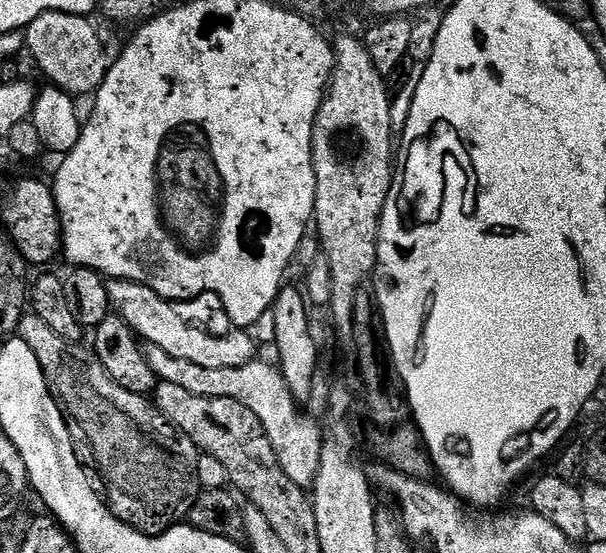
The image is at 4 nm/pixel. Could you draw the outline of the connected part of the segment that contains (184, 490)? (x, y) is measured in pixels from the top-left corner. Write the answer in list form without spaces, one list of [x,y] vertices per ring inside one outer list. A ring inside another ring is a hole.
[[[29,311],[22,316],[19,336],[37,352],[45,369],[51,395],[65,414],[73,445],[84,464],[89,467],[97,464],[97,469],[105,480],[103,493],[113,514],[123,523],[149,537],[158,537],[173,525],[182,524],[188,518],[199,492],[197,445],[191,443],[191,439],[187,439],[187,435],[180,433],[175,426],[170,425],[148,396],[127,391],[127,387],[119,387],[119,383],[115,383],[115,379],[111,379],[109,372],[101,366],[101,360],[92,348],[85,346],[84,349],[84,344],[55,335],[55,331],[51,331],[51,327],[47,327],[47,323],[39,319],[39,315]]]

